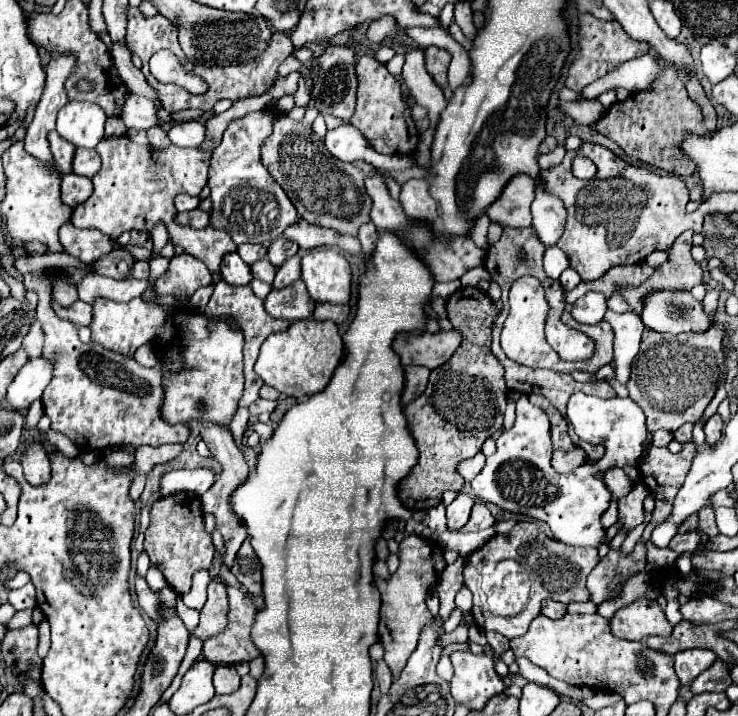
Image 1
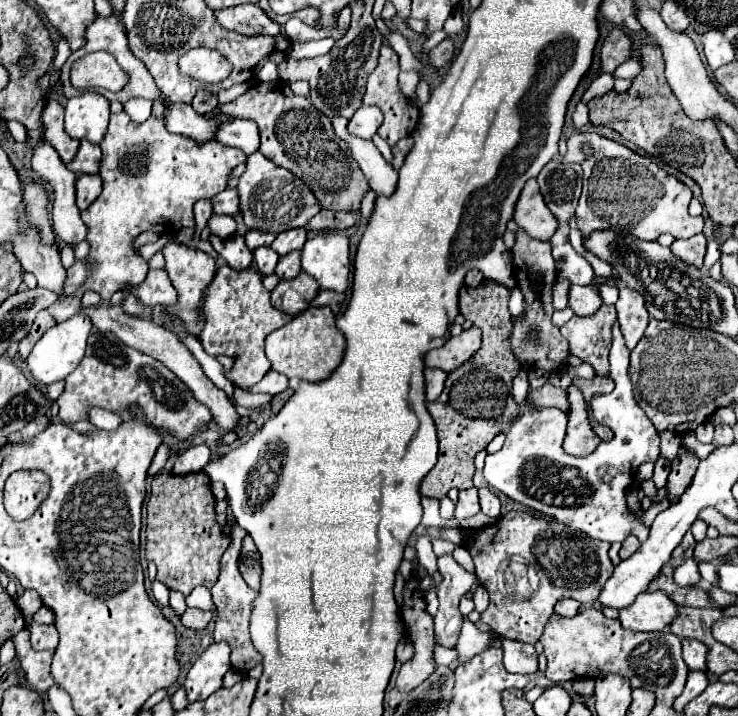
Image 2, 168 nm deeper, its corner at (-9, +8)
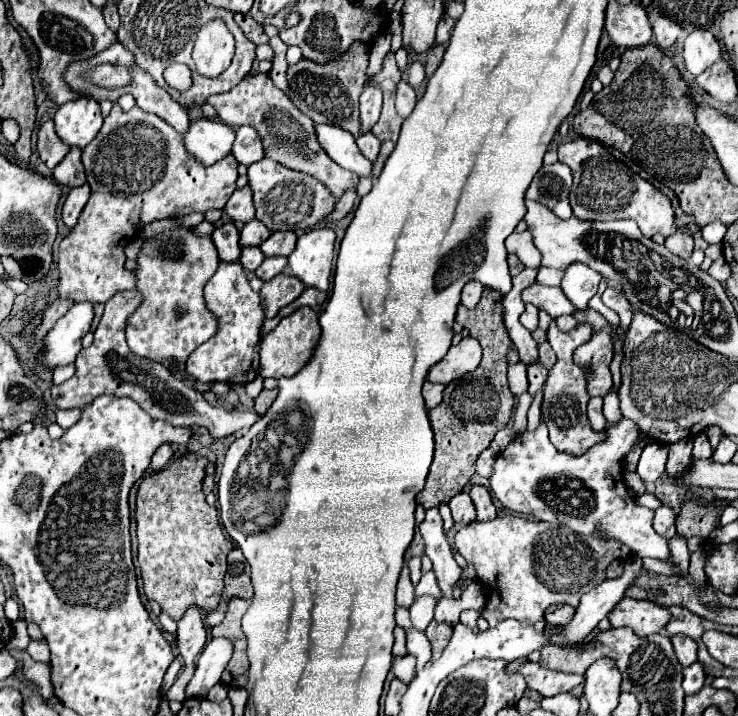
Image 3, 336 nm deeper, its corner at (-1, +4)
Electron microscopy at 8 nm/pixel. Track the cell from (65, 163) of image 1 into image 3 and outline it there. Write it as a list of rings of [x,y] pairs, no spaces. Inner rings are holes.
[[[47,120],[45,124],[41,124],[39,134],[37,134],[37,148],[41,154],[41,160],[47,164],[47,168],[55,168],[69,152],[69,146],[63,144],[55,132],[53,120]]]

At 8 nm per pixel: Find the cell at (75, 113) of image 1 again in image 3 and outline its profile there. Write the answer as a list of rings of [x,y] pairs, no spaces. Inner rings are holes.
[[[79,98],[59,106],[53,120],[57,136],[65,144],[79,148],[85,148],[91,140],[95,140],[103,124],[99,102],[93,98]]]

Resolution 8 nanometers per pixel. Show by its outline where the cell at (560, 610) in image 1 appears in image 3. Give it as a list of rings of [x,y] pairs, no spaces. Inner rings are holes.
[[[553,604],[551,608],[547,608],[545,612],[545,622],[549,624],[557,624],[557,626],[565,626],[571,622],[575,614],[575,608],[567,606],[567,604]]]

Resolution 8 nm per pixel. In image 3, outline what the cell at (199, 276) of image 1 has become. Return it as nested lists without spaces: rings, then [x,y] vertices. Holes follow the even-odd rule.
[[[173,230],[165,240],[159,238],[147,238],[143,242],[143,248],[137,258],[137,290],[143,292],[143,304],[135,310],[135,314],[127,320],[127,344],[131,352],[145,356],[155,362],[163,360],[179,360],[179,364],[185,364],[187,356],[203,344],[207,338],[215,334],[215,318],[211,312],[207,312],[203,304],[203,286],[207,280],[215,274],[219,264],[219,256],[215,252],[215,246],[211,244],[209,236],[193,236],[187,230]]]

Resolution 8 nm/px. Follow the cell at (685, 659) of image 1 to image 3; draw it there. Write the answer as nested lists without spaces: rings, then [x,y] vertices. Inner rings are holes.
[[[671,636],[671,642],[673,642],[675,654],[677,654],[683,668],[697,662],[697,644],[691,638],[687,638],[687,636]]]

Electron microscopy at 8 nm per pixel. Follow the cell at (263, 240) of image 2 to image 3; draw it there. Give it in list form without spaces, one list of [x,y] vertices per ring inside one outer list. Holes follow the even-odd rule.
[[[251,220],[241,230],[241,246],[261,246],[271,236],[271,230],[265,224],[259,224],[259,220]]]

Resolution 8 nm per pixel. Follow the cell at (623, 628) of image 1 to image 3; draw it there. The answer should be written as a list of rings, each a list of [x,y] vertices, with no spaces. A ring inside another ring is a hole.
[[[623,598],[609,614],[611,626],[627,626],[637,636],[651,636],[657,634],[661,628],[667,626],[671,612],[655,602],[649,600],[635,600]]]

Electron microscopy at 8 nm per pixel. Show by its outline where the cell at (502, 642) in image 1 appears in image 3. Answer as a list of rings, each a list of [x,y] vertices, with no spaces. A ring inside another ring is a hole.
[[[517,658],[507,664],[509,674],[523,674],[527,680],[527,686],[531,690],[537,690],[541,696],[555,696],[561,692],[571,692],[579,684],[583,684],[583,676],[579,674],[565,674],[565,672],[553,672],[545,670],[539,664],[529,662],[527,658]]]

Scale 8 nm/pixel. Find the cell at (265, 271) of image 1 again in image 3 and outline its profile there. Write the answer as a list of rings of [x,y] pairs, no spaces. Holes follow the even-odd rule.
[[[243,248],[243,254],[241,254],[241,264],[243,264],[243,268],[249,272],[249,274],[253,274],[257,268],[259,268],[259,264],[265,260],[265,256],[263,256],[263,252],[261,252],[261,248]]]

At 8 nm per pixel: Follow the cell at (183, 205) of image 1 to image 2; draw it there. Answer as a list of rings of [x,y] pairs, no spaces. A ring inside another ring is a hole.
[[[199,200],[195,204],[195,222],[196,231],[193,236],[193,240],[198,241],[200,234],[207,224],[207,220],[213,216],[213,208],[211,208],[211,200]]]

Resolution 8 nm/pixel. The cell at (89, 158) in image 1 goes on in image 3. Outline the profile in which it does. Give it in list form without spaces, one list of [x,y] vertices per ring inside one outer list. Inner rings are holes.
[[[71,148],[69,154],[55,166],[53,176],[59,184],[65,184],[69,188],[83,186],[87,182],[83,162],[81,162],[81,148]]]

